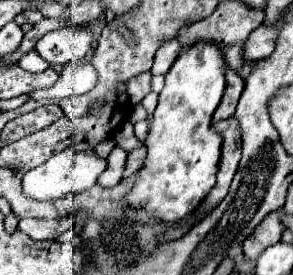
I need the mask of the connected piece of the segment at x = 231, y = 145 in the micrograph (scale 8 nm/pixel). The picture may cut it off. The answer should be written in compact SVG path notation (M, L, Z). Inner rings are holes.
M236 118L216 122L214 130L222 136L222 156L220 156L220 166L218 166L218 182L212 188L212 192L204 198L200 208L194 212L194 214L202 212L202 216L208 216L210 210L214 210L220 204L220 200L228 194L230 182L240 162L240 128L238 128Z

